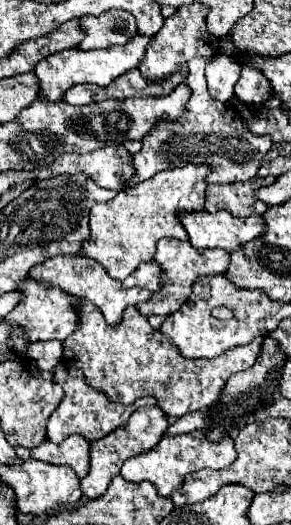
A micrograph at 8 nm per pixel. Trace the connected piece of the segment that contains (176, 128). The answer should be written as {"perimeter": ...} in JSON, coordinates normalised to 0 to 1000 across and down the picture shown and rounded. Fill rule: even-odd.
{"perimeter":[[[649,114],[643,126],[649,126],[649,145],[636,156],[663,171],[663,183],[643,198],[643,213],[636,221],[622,221],[622,229],[546,236],[540,244],[498,255],[485,290],[457,293],[464,309],[457,354],[471,347],[533,335],[560,320],[595,320],[622,312],[698,312],[698,305],[732,320],[732,328],[711,335],[711,350],[869,343],[883,335],[883,324],[897,320],[911,293],[938,278],[931,259],[869,255],[808,206],[787,206],[787,198],[759,198],[711,179],[711,156],[704,156],[711,114]],[[698,270],[718,270],[718,282],[698,286]]]}

